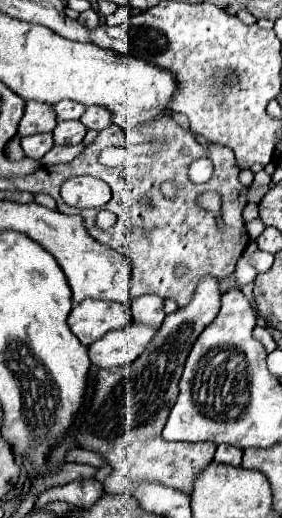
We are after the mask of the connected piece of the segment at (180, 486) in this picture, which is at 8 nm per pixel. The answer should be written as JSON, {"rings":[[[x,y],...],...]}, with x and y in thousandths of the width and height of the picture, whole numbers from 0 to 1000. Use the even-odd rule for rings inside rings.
{"rings":[[[720,533],[713,544],[699,548],[691,564],[684,564],[677,583],[663,591],[635,595],[628,602],[585,610],[578,629],[557,637],[557,645],[543,649],[543,656],[528,660],[528,668],[514,672],[514,680],[486,695],[472,695],[472,699],[457,699],[450,707],[429,707],[429,710],[379,710],[379,714],[344,718],[330,772],[294,795],[294,815],[273,830],[266,853],[294,869],[330,869],[330,873],[358,876],[365,888],[401,903],[394,915],[358,931],[365,946],[379,954],[465,954],[493,931],[564,931],[578,938],[677,954],[684,927],[691,927],[699,911],[755,888],[755,876],[762,876],[762,865],[770,865],[762,853],[755,857],[748,853],[699,853],[699,857],[592,853],[592,849],[578,849],[571,830],[578,830],[578,822],[599,807],[599,795],[606,795],[606,788],[628,772],[628,761],[635,761],[628,737],[642,730],[670,676],[677,676],[684,660],[699,656],[699,649],[777,606],[777,595],[784,595],[777,541],[755,537],[755,533]]]}

